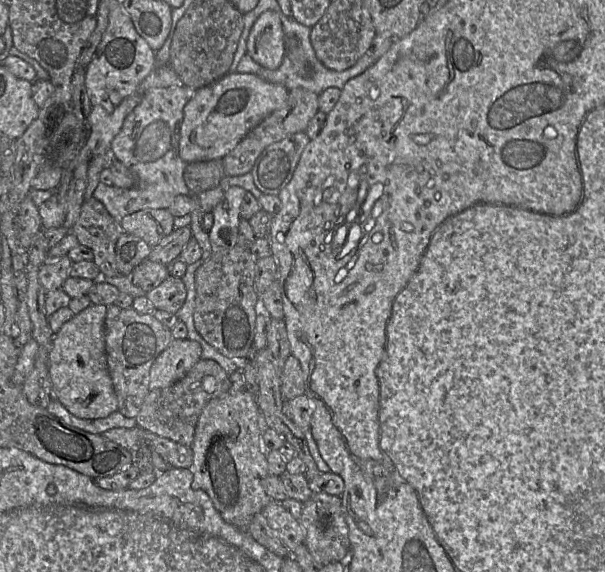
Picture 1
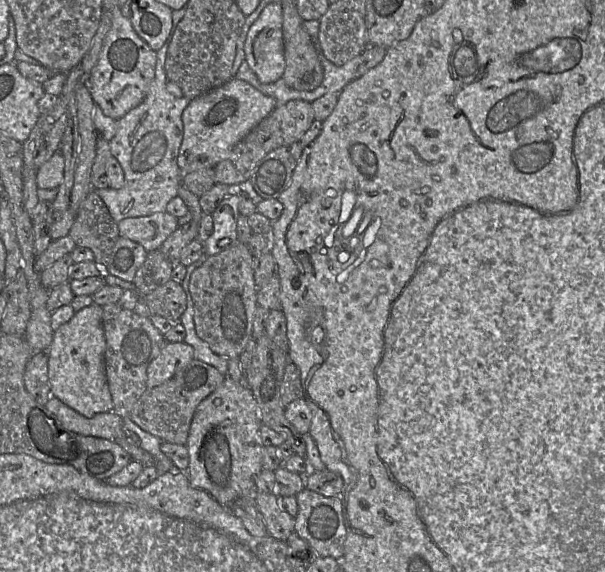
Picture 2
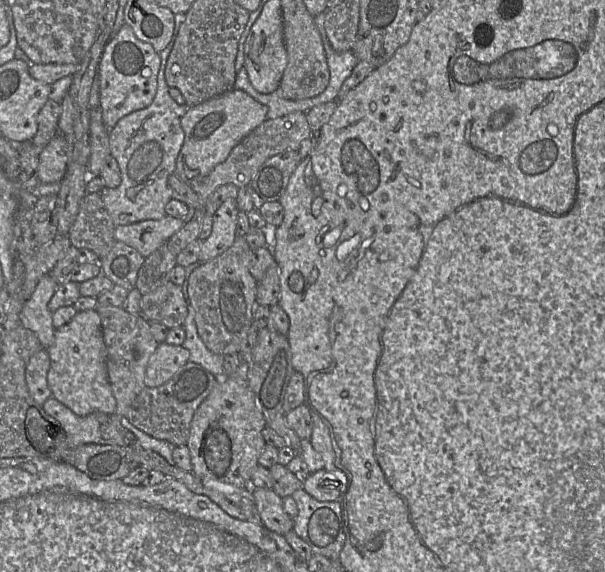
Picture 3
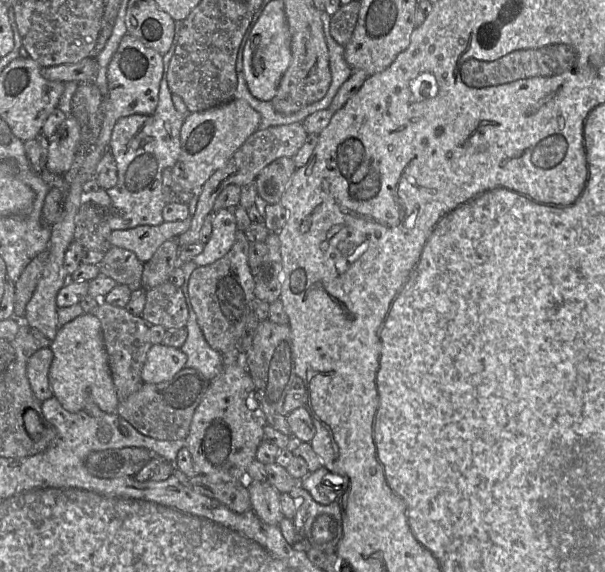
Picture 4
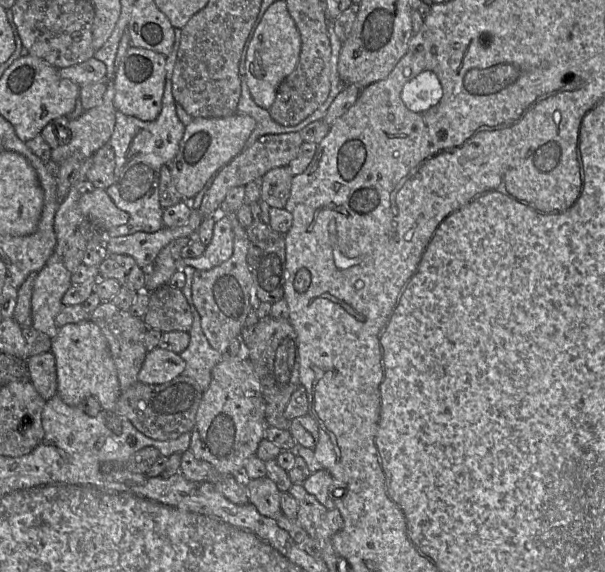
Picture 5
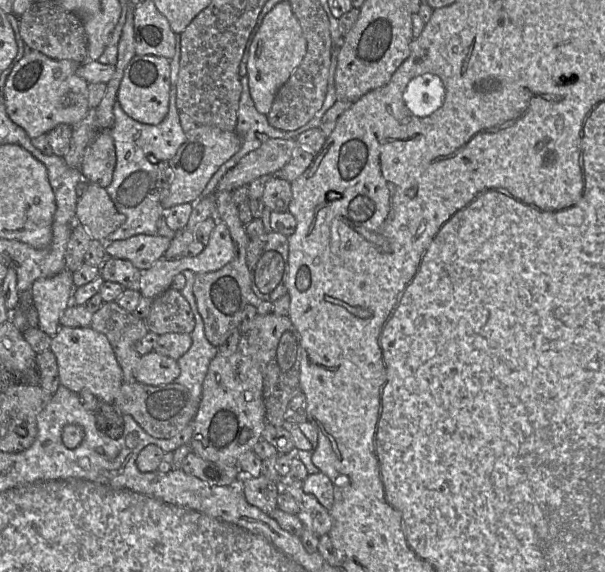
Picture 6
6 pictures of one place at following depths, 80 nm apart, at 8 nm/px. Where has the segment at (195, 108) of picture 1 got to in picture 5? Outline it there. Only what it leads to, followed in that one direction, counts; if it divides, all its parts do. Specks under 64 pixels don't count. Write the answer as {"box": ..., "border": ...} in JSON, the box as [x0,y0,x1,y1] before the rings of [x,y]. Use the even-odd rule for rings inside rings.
{"box":[169,113,255,200],"border":[[[235,113],[226,118],[194,118],[185,127],[179,150],[169,165],[172,182],[184,200],[193,199],[211,176],[235,158],[255,129],[255,120]]]}

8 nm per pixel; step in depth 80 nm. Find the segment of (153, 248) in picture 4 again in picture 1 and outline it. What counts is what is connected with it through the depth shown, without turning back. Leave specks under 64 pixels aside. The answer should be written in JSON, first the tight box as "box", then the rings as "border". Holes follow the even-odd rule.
{"box":[120,209,174,248],"border":[[[146,209],[125,216],[120,226],[153,248],[174,231],[174,218],[168,209]]]}

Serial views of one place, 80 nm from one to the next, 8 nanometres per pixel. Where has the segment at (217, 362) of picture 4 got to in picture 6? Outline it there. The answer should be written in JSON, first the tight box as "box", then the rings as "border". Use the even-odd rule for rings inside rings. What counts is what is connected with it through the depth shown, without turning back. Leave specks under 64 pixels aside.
{"box":[176,270,218,408],"border":[[[185,270],[182,274],[186,278],[186,284],[180,292],[191,307],[195,319],[195,327],[190,334],[192,338],[191,347],[177,360],[180,367],[180,375],[177,377],[176,382],[188,389],[196,408],[198,408],[202,385],[211,360],[218,354],[218,348],[213,346],[205,335],[204,323],[198,312],[193,294],[195,273]]]}

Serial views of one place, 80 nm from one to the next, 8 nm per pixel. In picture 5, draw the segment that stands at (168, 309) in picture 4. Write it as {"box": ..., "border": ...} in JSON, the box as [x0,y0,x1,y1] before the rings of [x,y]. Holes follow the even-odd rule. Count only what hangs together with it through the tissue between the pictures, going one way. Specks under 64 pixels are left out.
{"box":[143,284,193,333],"border":[[[166,284],[149,294],[148,309],[143,320],[149,329],[162,333],[188,332],[193,316],[182,290]]]}

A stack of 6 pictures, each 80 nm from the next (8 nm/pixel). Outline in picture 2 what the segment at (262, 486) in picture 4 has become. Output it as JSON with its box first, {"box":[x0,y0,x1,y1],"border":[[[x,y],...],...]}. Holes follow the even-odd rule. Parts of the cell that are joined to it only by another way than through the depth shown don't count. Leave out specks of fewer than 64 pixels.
{"box":[255,492,295,542],"border":[[[257,492],[255,500],[263,515],[267,532],[277,540],[286,542],[295,533],[295,518],[280,505],[280,498],[270,493]]]}

